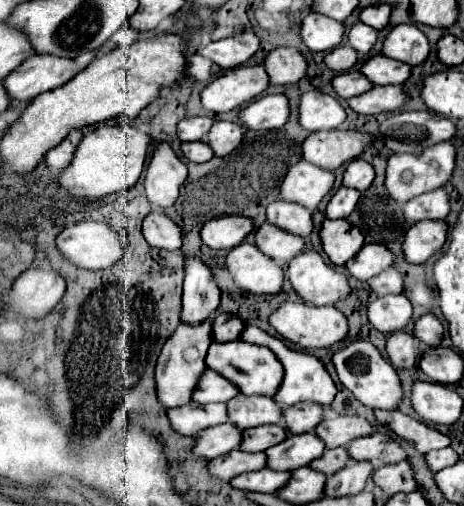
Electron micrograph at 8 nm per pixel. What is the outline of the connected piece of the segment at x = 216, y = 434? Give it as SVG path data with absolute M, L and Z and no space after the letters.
M227 421L223 425L215 425L215 427L201 431L199 441L197 441L193 451L199 457L205 457L207 461L211 461L211 459L239 447L241 435L243 433L239 433L239 429L235 429L235 425L231 425L231 421Z

